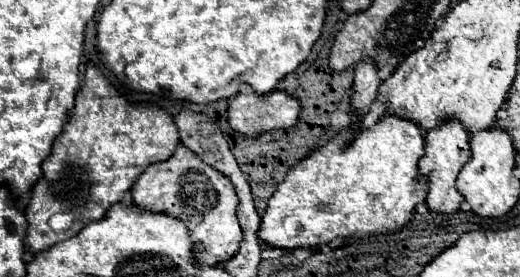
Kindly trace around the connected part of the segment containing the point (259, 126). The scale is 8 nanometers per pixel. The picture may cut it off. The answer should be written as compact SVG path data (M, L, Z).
M245 88L245 90L241 90L237 96L233 96L229 100L227 120L229 120L229 126L237 134L243 134L245 138L257 138L263 132L291 128L297 122L297 118L299 118L299 110L301 110L301 104L295 98L291 98L285 92L281 92L281 90L269 92L265 96L257 96L253 90Z

